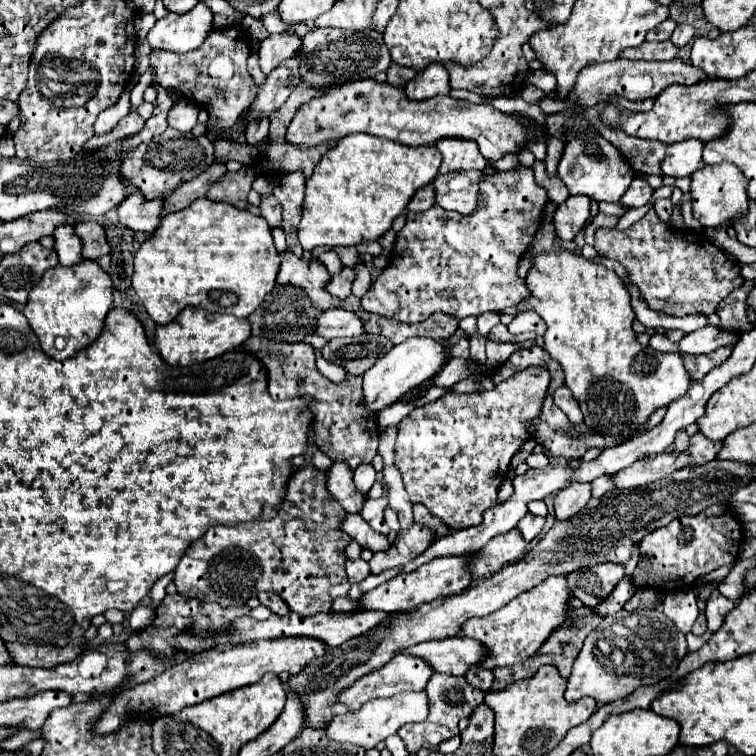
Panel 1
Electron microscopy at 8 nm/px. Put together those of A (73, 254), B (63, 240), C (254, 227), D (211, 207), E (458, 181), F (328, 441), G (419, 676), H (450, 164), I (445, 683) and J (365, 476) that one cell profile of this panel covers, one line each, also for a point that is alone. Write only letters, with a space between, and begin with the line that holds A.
A B
C D
E
F
G
H
I
J

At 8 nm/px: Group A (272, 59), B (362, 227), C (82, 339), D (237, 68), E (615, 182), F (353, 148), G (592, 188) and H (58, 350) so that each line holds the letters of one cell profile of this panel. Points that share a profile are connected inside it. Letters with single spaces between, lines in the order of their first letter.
A
B F
C H
D
E G

